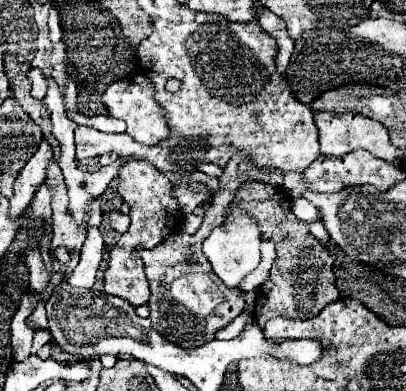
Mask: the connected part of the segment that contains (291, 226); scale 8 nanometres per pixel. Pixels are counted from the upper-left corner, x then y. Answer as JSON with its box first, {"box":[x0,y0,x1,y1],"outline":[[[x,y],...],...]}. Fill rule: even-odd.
{"box":[233,181,339,327],"outline":[[[261,181],[243,183],[237,189],[233,201],[235,205],[247,207],[247,211],[251,211],[251,215],[257,219],[263,239],[271,239],[277,245],[277,261],[269,271],[269,279],[257,289],[255,321],[259,323],[259,327],[279,315],[289,319],[311,319],[319,315],[325,305],[339,299],[331,253],[309,233],[307,223],[299,221],[293,215],[291,205],[281,205],[279,201],[289,203],[285,189]]]}

